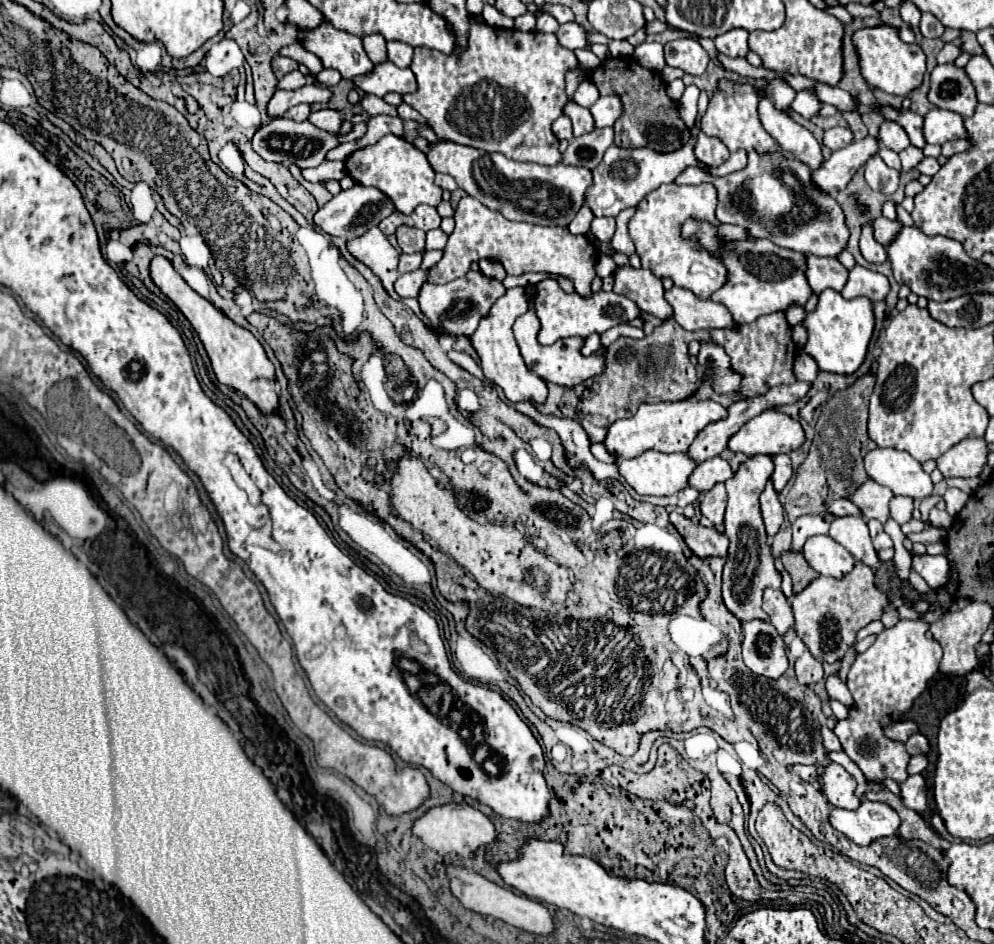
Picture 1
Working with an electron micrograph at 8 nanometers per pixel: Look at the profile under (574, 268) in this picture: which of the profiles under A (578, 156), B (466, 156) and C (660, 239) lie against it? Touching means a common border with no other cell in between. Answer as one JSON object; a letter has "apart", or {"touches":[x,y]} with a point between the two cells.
{"A":"apart","B":{"touches":[509,218]},"C":"apart"}

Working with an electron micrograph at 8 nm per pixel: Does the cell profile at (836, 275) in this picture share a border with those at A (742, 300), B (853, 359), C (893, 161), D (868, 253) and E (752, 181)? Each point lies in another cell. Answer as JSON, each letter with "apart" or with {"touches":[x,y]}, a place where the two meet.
{"A":{"touches":[806,274]},"B":{"touches":[829,288]},"C":"apart","D":"apart","E":{"touches":[819,255]}}

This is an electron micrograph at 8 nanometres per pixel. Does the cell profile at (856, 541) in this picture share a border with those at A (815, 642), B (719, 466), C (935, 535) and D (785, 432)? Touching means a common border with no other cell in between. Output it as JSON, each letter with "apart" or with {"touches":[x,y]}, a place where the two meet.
{"A":{"touches":[865,563]},"B":"apart","C":"apart","D":"apart"}

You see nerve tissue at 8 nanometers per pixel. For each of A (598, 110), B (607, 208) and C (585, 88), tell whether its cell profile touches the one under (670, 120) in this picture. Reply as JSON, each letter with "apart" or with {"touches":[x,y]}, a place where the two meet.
{"A":{"touches":[620,103]},"B":{"touches":[651,148]},"C":{"touches":[595,86]}}

